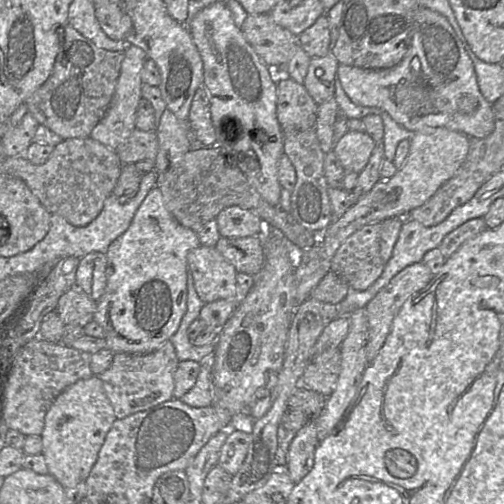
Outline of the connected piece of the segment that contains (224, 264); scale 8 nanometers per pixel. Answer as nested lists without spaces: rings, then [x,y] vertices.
[[[199,245],[187,255],[194,288],[203,303],[219,299],[239,299],[237,271],[215,247]]]

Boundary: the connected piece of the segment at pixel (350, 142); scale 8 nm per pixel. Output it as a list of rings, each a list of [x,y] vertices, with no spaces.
[[[348,131],[335,143],[333,152],[345,170],[360,174],[375,147],[376,142],[365,131]]]

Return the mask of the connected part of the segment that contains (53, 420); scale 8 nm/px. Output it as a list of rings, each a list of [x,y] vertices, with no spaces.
[[[92,375],[65,388],[45,416],[41,434],[48,472],[64,489],[86,481],[116,417],[99,376]]]

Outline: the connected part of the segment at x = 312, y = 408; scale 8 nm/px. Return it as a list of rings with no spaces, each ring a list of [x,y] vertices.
[[[301,384],[293,391],[277,430],[277,467],[285,468],[293,438],[304,426],[315,422],[326,406],[326,399]]]

